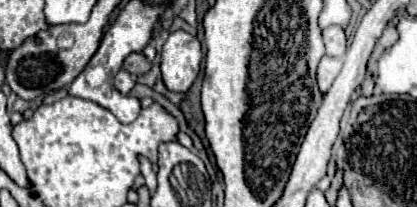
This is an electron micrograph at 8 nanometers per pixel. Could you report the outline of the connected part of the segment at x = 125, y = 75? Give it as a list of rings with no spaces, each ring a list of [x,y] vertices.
[[[120,69],[120,71],[116,73],[116,77],[114,77],[114,87],[116,87],[120,93],[128,95],[128,93],[130,93],[130,89],[134,87],[134,79],[132,79],[132,75],[130,75],[128,71]]]

